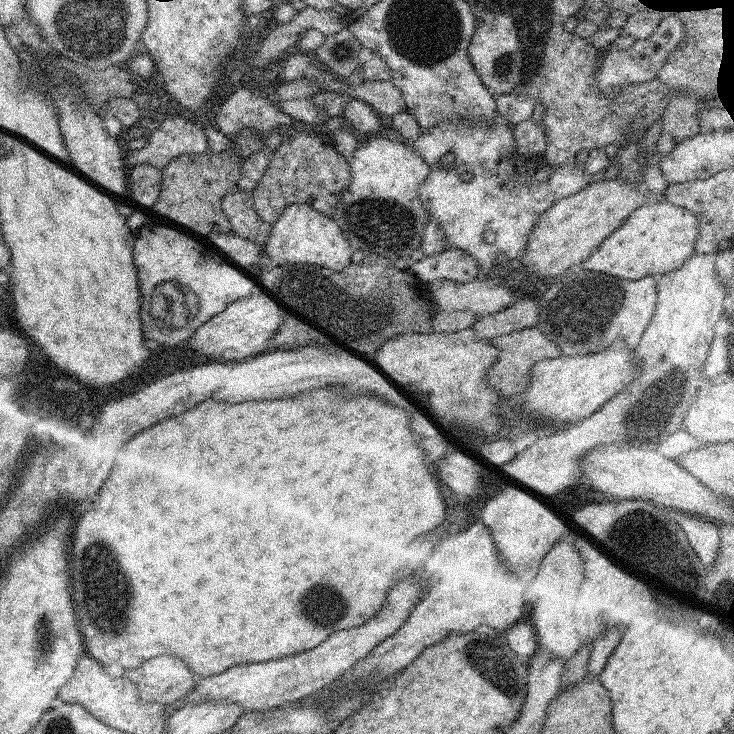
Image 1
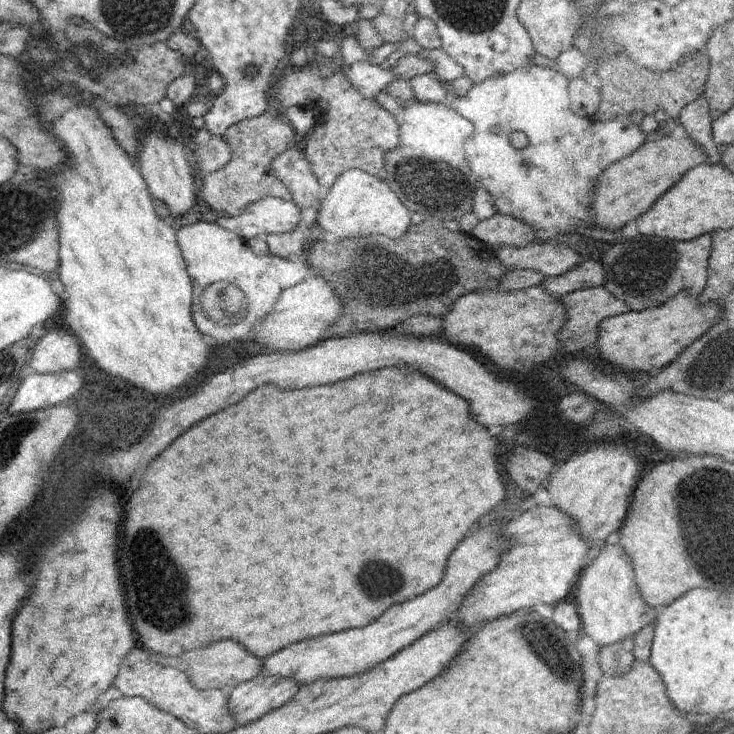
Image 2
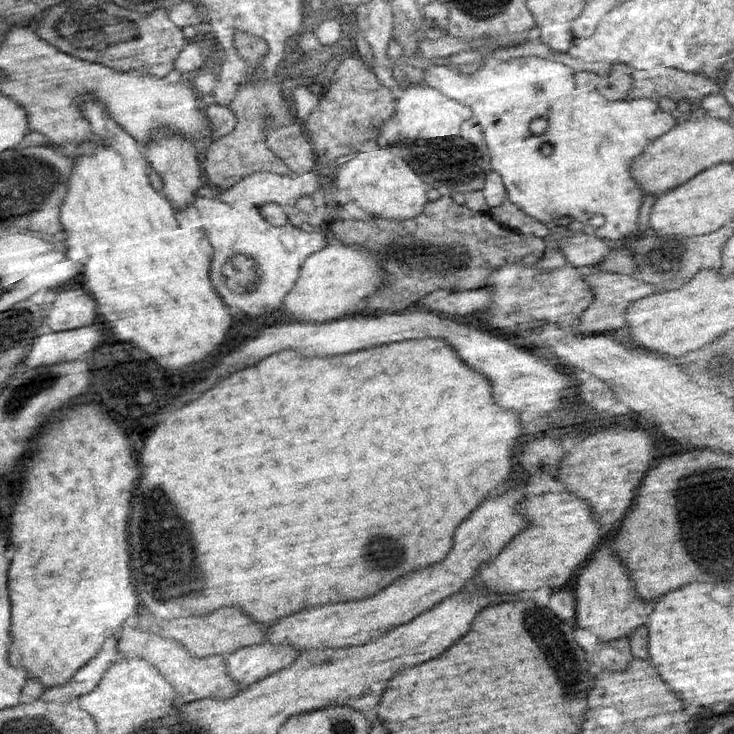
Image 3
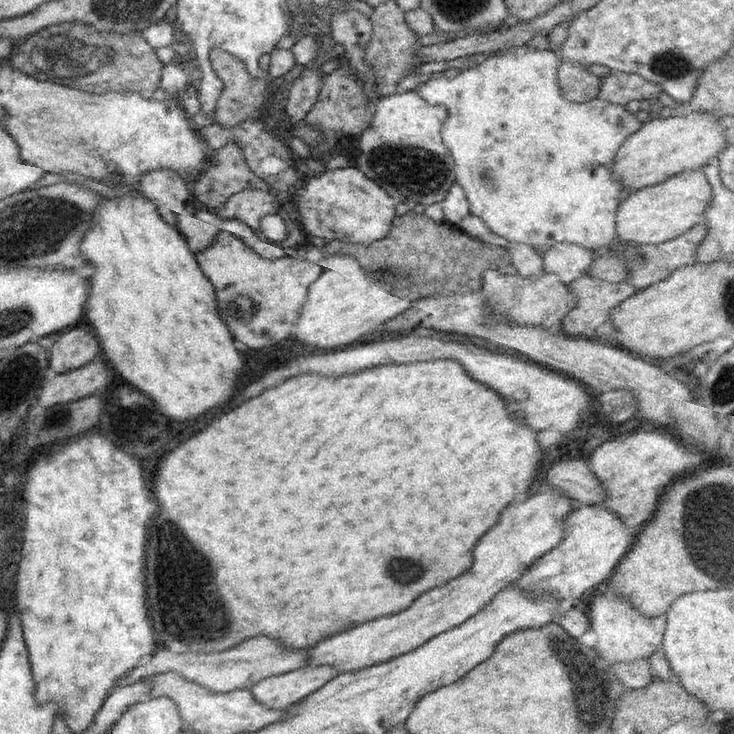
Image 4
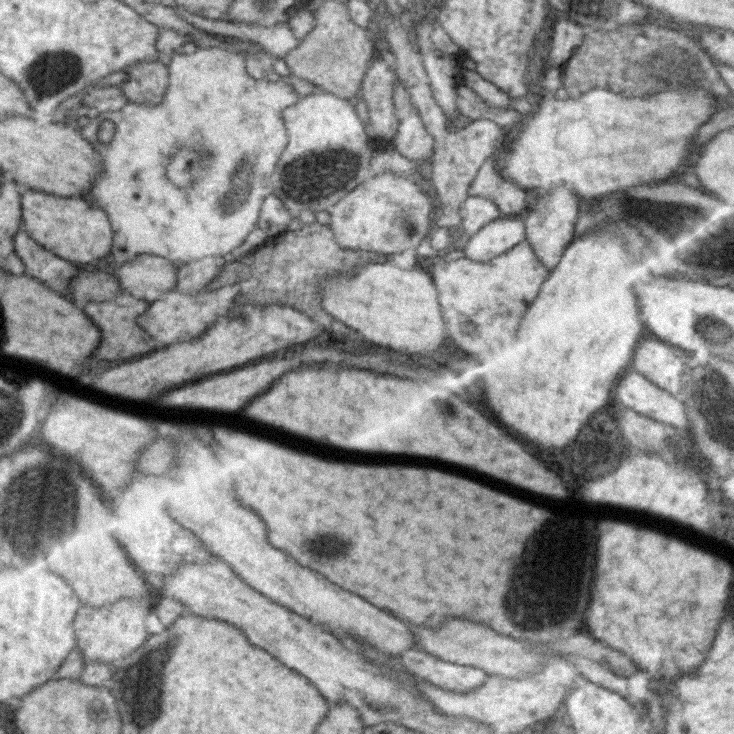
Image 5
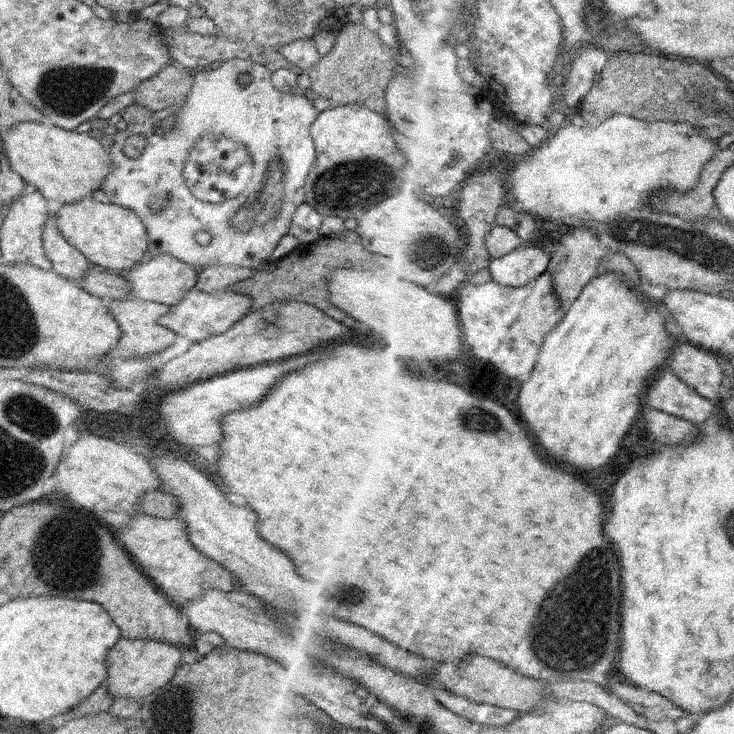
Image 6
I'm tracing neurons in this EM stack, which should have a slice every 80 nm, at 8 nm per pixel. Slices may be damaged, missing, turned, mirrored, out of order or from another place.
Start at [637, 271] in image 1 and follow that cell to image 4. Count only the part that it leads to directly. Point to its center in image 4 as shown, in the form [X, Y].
[654, 215]

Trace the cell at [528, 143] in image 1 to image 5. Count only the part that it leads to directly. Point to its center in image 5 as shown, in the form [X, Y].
[146, 82]

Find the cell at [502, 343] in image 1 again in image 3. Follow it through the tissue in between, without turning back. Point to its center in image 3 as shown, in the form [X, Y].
[613, 293]

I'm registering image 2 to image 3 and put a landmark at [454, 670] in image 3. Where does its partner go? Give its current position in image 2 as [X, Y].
[460, 689]

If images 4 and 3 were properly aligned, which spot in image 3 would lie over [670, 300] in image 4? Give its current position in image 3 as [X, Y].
[695, 297]

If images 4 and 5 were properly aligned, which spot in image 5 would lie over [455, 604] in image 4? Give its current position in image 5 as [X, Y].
[288, 586]

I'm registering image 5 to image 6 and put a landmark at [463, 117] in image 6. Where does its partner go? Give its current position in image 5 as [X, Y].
[441, 82]

